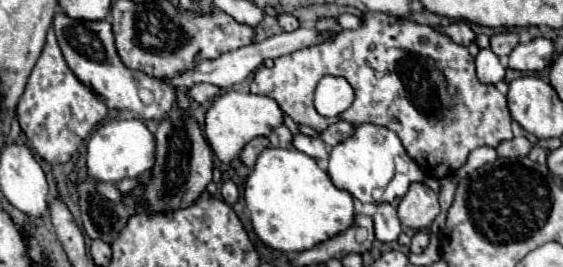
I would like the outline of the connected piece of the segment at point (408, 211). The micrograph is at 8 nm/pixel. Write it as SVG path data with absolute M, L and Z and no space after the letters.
M411 183L397 211L401 225L411 229L427 229L439 215L439 197L427 185Z

